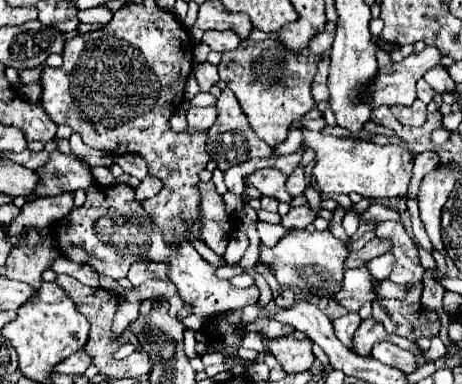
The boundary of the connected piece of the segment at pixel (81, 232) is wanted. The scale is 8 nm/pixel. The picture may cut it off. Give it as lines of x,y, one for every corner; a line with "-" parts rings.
58,150
50,152
50,160
36,170
40,184
36,184
34,192
28,196
30,200
36,200
38,196
46,196
46,190
42,188
44,178
58,182
54,178
54,172
60,172
64,176
70,176
70,190
82,188
86,192
86,202
82,206
74,206
70,214
66,214
52,230
52,240
58,246
60,254
64,254
68,260
76,264
88,264
92,266
100,276
110,276
114,280
120,280
128,274
130,266
134,262
166,262
168,264
168,278
176,284
182,300
192,306
192,312
200,318
220,314
222,310
230,308
244,308
248,304
258,302
260,290
256,286
250,288
234,288
226,280
214,278
214,266
208,264
188,240
178,240
174,244
164,240
164,230
152,222
152,218
144,210
144,202
138,202
134,198
134,188
130,188
124,182
116,182
112,186
102,186
92,176
90,166
82,162
74,154
62,154

